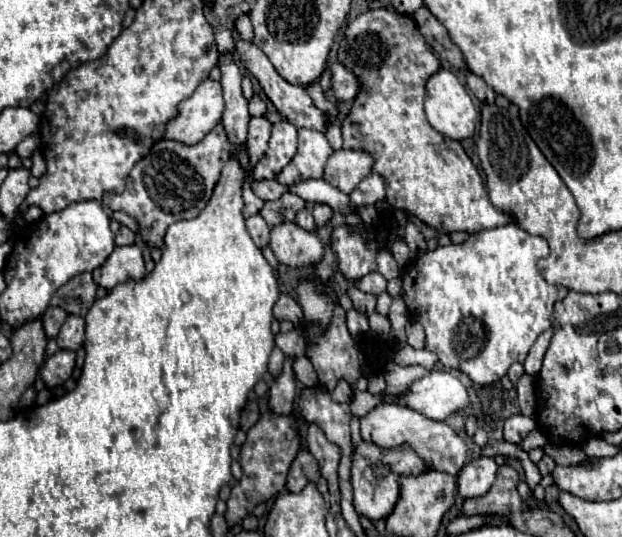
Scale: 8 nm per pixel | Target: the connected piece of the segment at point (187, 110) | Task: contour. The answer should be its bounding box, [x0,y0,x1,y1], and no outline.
[164,81,224,145]

